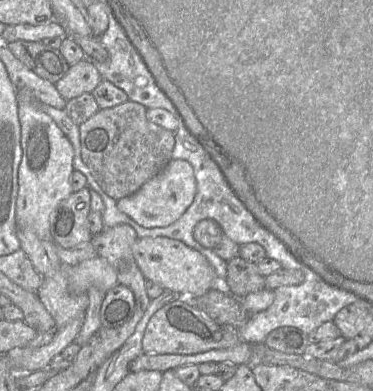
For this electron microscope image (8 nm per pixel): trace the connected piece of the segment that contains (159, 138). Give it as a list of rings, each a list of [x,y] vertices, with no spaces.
[[[127,101],[99,110],[79,125],[82,160],[103,192],[114,200],[134,194],[173,159],[175,132],[149,121],[147,110]]]

